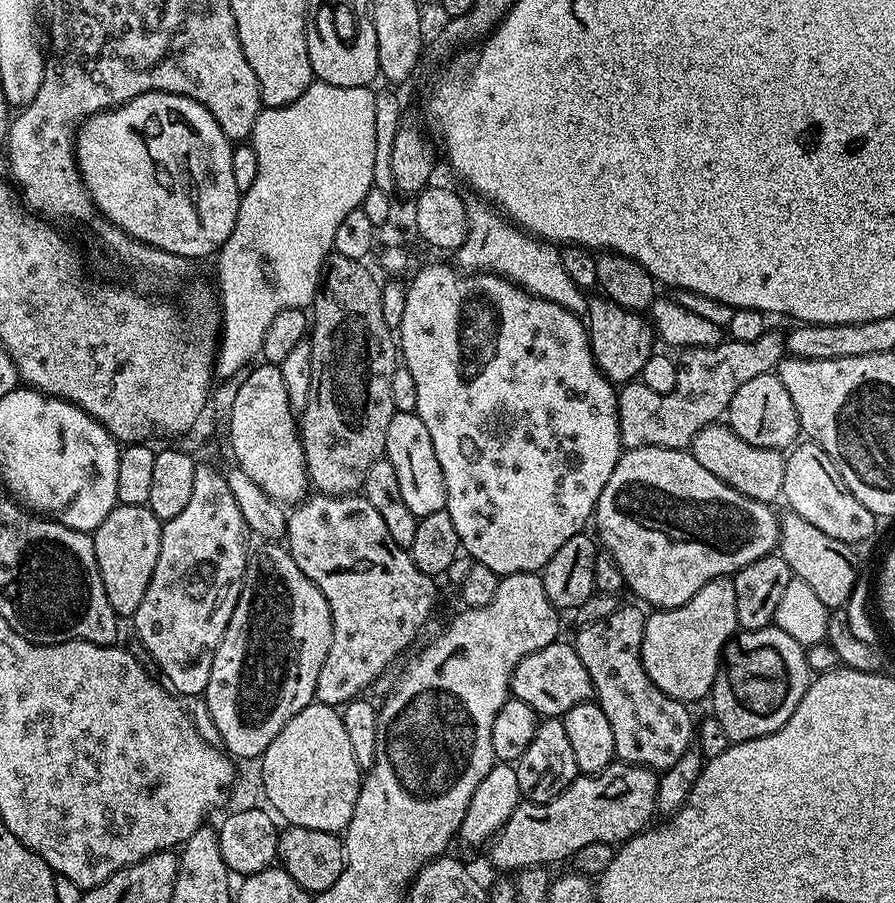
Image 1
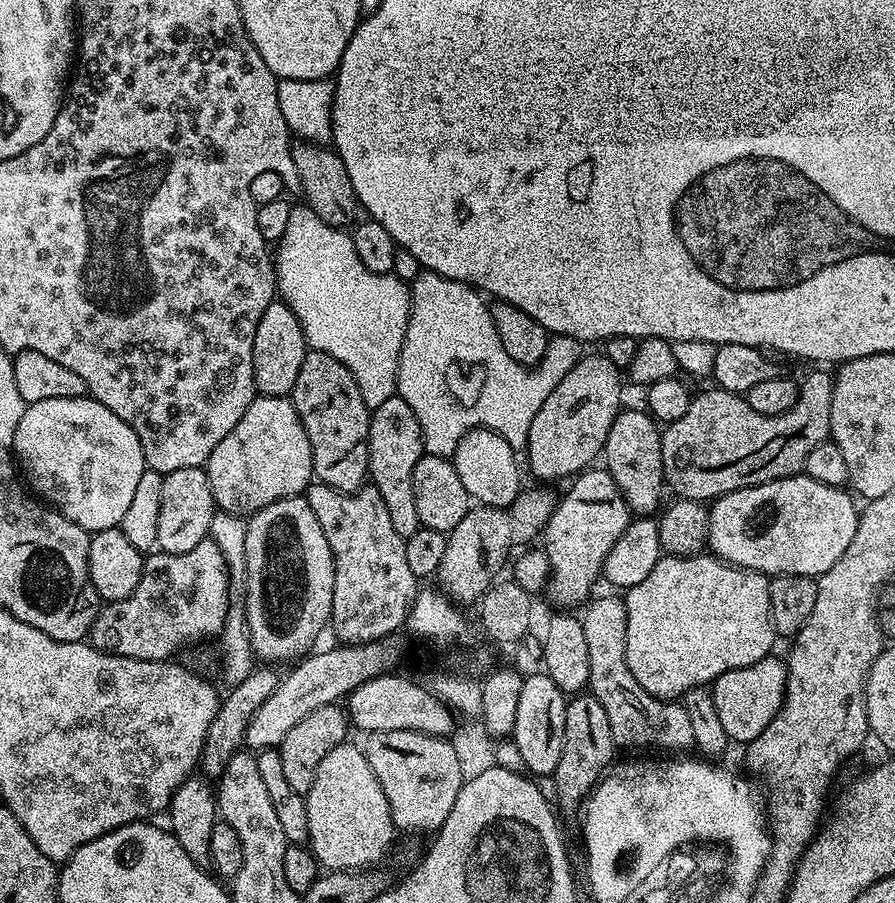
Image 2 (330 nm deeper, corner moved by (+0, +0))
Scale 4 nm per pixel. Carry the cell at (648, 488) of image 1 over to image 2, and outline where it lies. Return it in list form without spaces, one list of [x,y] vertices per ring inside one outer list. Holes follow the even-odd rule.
[[[803,474],[787,476],[774,482],[759,484],[717,496],[708,509],[708,542],[711,555],[718,556],[737,568],[763,572],[765,576],[811,576],[819,578],[828,572],[850,546],[854,530],[860,521],[858,504],[851,491],[826,486]]]

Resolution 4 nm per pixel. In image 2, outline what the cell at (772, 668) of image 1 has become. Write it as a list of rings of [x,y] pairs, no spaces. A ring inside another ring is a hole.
[[[773,654],[754,662],[754,666],[742,666],[738,670],[730,670],[712,681],[712,697],[714,706],[718,706],[718,719],[722,721],[722,727],[726,729],[729,741],[746,746],[778,714],[778,710],[784,704],[784,691],[786,690],[786,678],[788,677],[788,665],[779,655]]]

